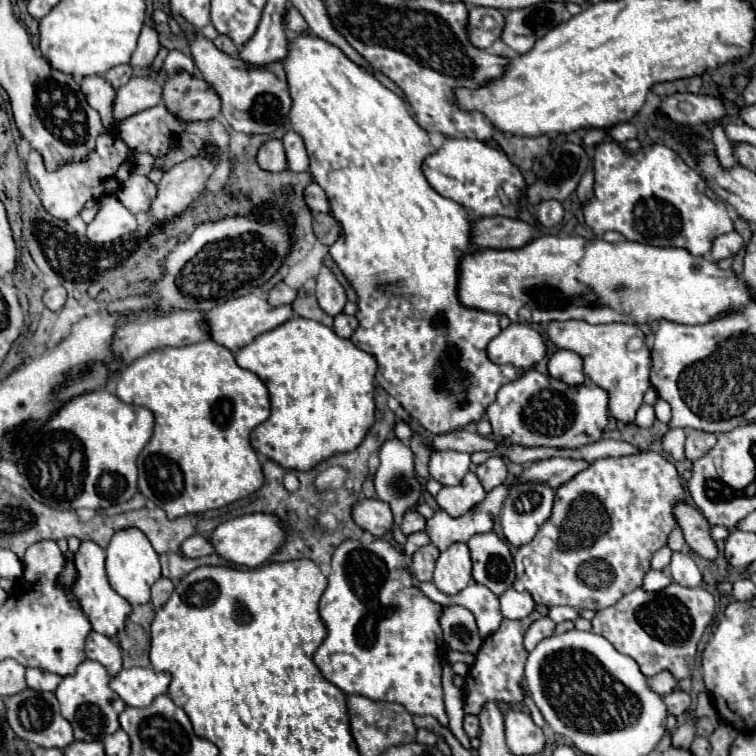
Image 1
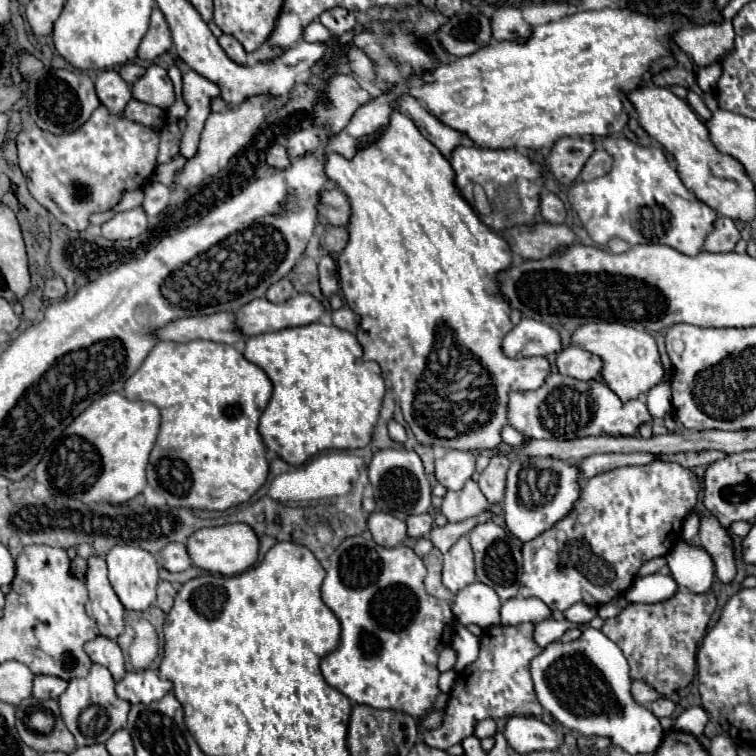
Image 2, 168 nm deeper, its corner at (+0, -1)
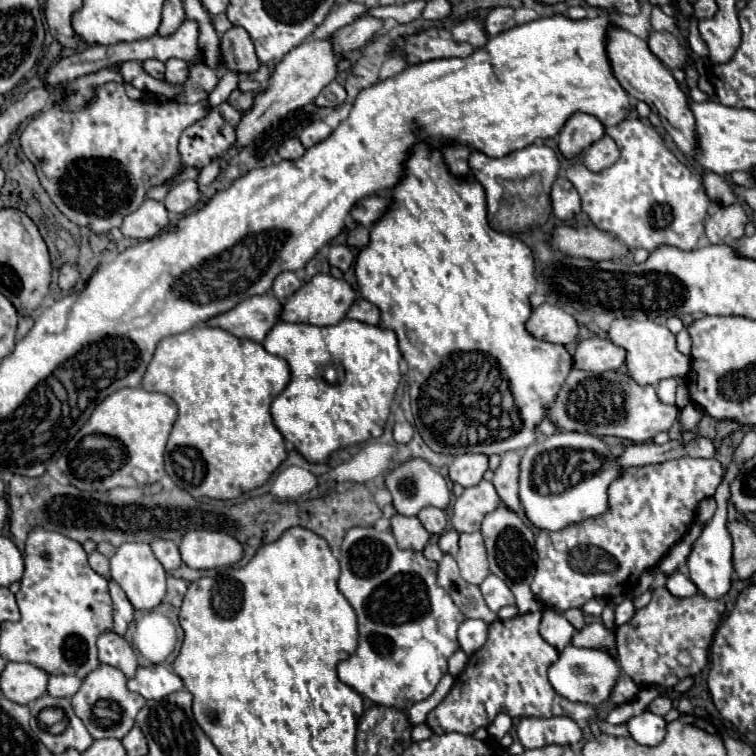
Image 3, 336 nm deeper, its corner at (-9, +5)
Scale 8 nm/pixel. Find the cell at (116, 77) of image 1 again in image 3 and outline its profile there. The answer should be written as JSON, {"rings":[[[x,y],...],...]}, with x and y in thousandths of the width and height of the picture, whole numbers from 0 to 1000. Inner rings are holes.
{"rings":[[[192,79],[189,82],[189,90],[194,98],[200,98],[202,103],[216,103],[216,95],[218,95],[218,85],[210,82],[210,79]]]}

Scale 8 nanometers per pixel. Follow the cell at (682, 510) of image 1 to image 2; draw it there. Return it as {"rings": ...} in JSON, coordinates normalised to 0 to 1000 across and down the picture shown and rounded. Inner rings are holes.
{"rings":[[[939,683],[926,688],[926,722],[942,733],[947,743],[947,765],[958,772],[968,770],[974,762],[974,741],[971,741],[971,720],[960,698]]]}

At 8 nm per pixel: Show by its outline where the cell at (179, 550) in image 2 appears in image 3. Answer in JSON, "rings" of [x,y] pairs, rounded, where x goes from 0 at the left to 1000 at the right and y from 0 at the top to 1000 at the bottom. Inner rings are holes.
{"rings":[[[202,714],[200,717],[200,728],[208,735],[208,741],[216,746],[216,751],[221,757],[239,751],[245,743],[239,741],[239,730],[237,722],[229,714]]]}

